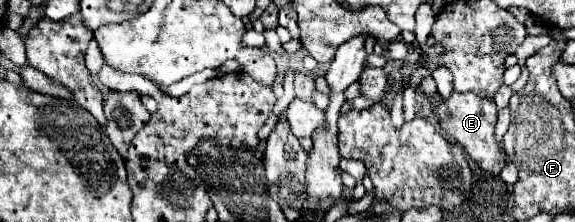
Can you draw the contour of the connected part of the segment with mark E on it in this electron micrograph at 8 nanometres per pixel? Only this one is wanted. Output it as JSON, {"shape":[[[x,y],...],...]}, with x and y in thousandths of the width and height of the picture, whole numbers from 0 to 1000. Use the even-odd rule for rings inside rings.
{"shape":[[[784,419],[784,437],[774,455],[774,473],[784,500],[784,536],[767,554],[770,608],[788,626],[795,653],[802,653],[809,671],[809,689],[843,770],[868,788],[878,725],[868,689],[868,653],[861,635],[857,581],[861,581],[861,545],[864,545],[864,500],[861,500],[861,464],[847,455],[847,446],[833,446],[826,419]]]}

